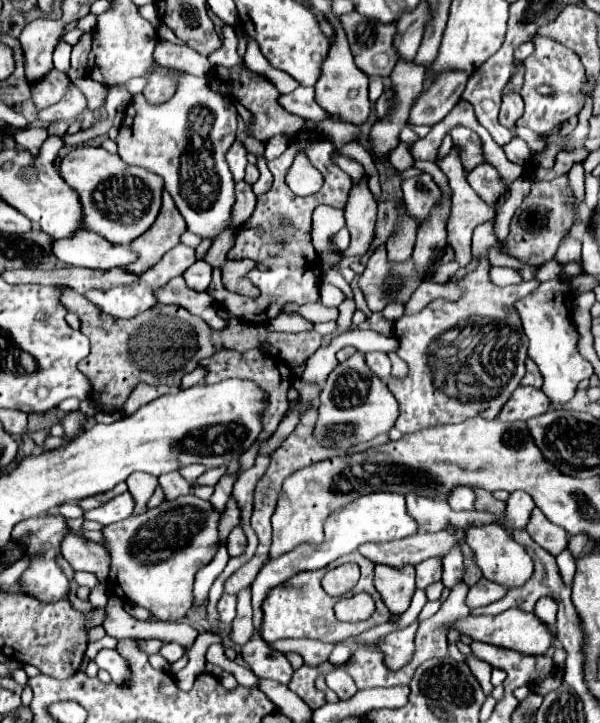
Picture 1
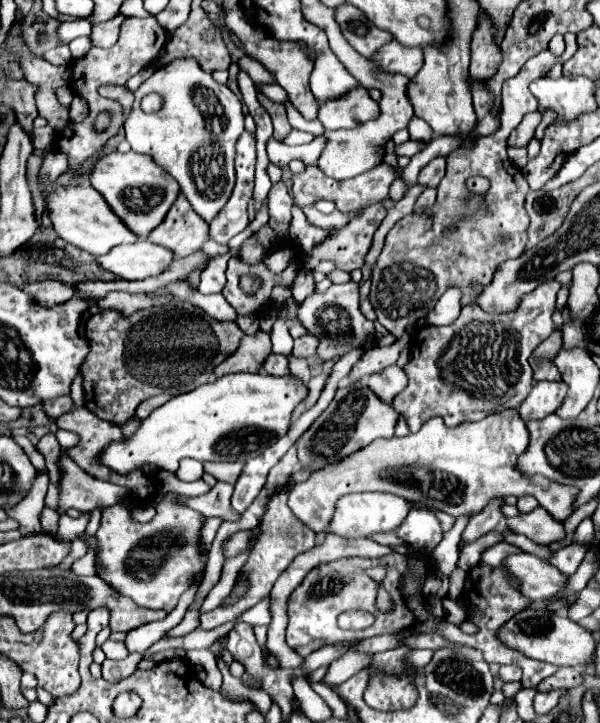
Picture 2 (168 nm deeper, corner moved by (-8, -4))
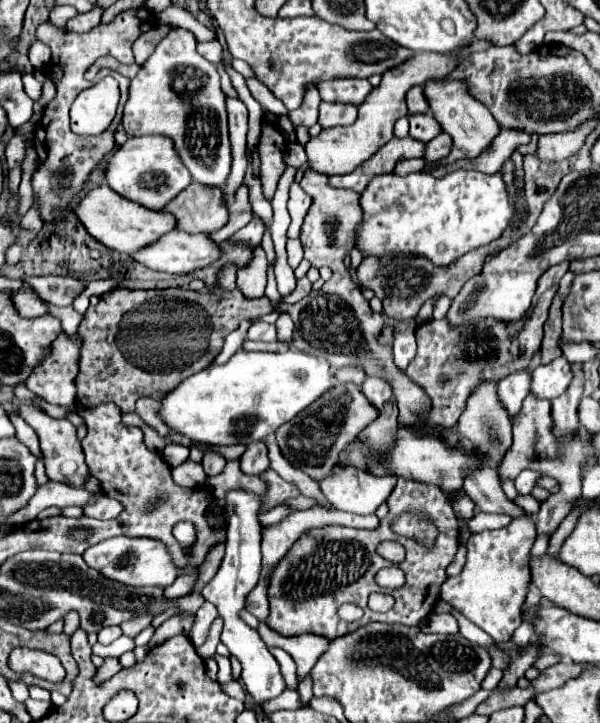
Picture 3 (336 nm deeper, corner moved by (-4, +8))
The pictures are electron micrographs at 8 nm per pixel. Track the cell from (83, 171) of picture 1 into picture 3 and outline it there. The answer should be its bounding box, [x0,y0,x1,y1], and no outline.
[106,136,192,210]

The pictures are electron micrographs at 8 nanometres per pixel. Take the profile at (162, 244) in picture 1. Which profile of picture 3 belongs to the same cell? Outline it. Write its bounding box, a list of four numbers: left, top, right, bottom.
[164,182,228,232]

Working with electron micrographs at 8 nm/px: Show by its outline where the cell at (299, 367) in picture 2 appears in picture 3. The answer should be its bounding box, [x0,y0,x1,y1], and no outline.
[276,312,294,344]

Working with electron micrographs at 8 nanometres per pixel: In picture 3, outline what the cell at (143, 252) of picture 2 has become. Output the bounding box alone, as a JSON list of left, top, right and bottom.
[132,230,220,274]

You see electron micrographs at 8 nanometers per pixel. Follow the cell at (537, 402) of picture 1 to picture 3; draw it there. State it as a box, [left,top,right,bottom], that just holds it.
[532,356,572,400]

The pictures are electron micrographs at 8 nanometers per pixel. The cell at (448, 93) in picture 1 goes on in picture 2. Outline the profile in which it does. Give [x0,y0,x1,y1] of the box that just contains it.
[468,14,500,82]

